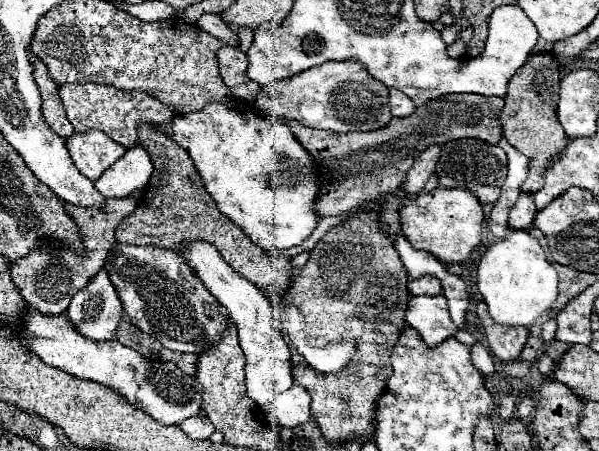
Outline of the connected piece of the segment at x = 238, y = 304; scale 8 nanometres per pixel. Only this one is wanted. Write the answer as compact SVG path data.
M205 241L189 243L189 249L183 253L183 257L195 269L195 275L203 279L205 287L219 299L219 303L223 305L223 309L239 329L239 343L247 357L247 369L245 369L247 395L253 397L259 405L263 405L267 403L267 397L287 391L293 385L291 351L283 335L277 331L273 307L267 301L267 297L251 281L241 277L237 271L233 271L233 267L229 267L229 263L221 257L221 253Z

